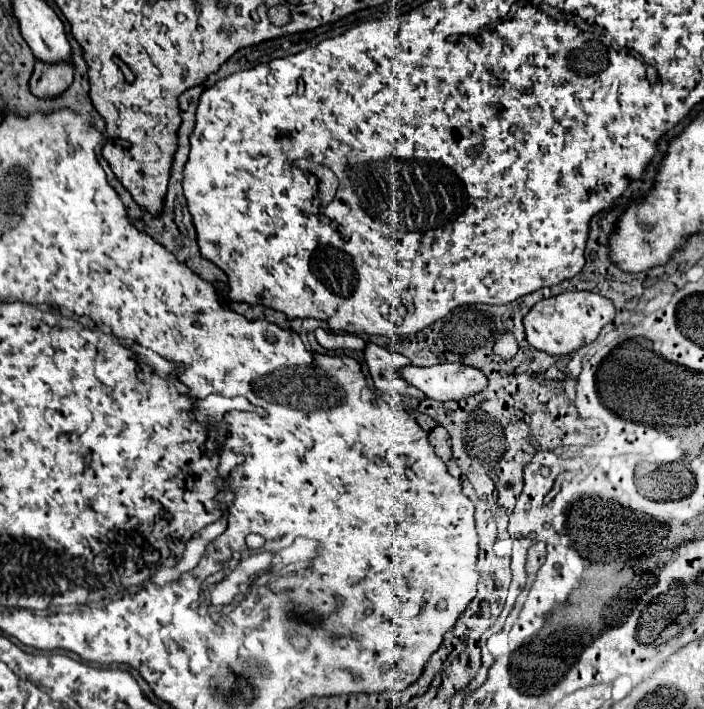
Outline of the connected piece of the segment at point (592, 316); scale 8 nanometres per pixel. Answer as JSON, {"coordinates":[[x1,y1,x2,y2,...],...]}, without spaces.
{"coordinates":[[574,290,574,292,562,292,558,296,540,300,524,318,524,330,526,340,536,350,542,350,552,356,564,356,570,354,576,348,582,348,584,344,590,344,596,340,600,330,612,322,616,316,616,308,610,302,610,298,604,298,596,292,588,290]]}

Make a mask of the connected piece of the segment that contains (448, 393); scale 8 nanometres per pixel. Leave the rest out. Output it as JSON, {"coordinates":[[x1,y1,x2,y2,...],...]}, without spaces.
{"coordinates":[[440,362,430,368,406,366,402,370,404,378,422,390,428,398,438,402,460,402,482,390,486,390,488,378,474,366,464,366,458,362]]}

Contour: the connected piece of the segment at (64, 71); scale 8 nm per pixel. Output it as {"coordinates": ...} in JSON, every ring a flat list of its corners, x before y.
{"coordinates":[[36,62,30,78,30,92,42,100,54,100,72,84,72,66,46,66]]}

